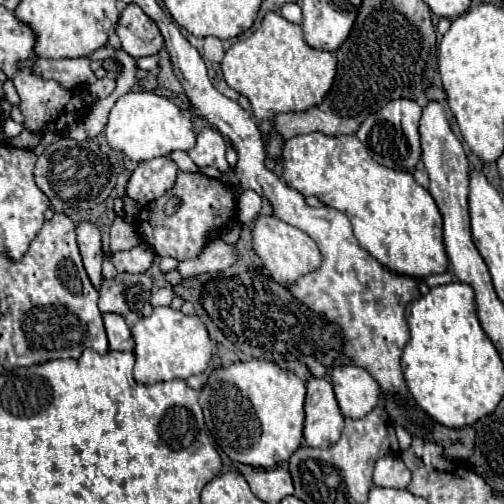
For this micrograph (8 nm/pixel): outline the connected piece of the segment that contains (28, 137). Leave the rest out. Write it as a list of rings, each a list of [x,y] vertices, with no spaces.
[[[22,129],[22,133],[18,135],[18,137],[14,137],[12,139],[12,145],[14,147],[20,147],[20,149],[34,149],[38,143],[40,143],[40,135],[38,133],[32,133],[32,131],[28,131],[28,129]]]

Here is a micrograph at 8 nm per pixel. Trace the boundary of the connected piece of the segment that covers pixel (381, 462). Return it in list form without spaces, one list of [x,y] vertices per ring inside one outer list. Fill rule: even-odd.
[[[386,455],[378,459],[374,465],[374,485],[378,487],[406,489],[410,479],[412,479],[412,473],[398,455]]]

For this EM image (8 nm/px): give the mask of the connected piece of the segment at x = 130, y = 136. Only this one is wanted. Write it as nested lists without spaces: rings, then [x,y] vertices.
[[[130,91],[122,95],[108,113],[104,133],[112,149],[124,153],[128,159],[136,163],[160,155],[170,155],[172,151],[190,151],[196,143],[192,113],[182,111],[168,97],[150,91]]]

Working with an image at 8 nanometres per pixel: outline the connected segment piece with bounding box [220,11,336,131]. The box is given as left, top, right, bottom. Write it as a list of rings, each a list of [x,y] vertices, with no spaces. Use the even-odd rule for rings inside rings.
[[[270,11],[262,19],[258,31],[226,51],[220,67],[226,83],[250,99],[254,117],[262,131],[262,123],[266,123],[270,115],[306,111],[324,99],[336,75],[336,55],[308,47],[300,25],[294,25],[280,13]]]

